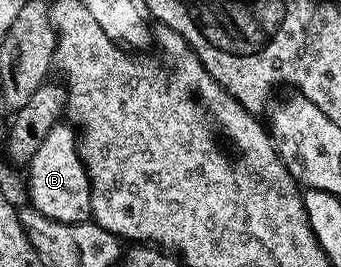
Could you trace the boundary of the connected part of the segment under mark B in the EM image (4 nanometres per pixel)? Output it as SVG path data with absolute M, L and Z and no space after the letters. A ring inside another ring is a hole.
M60 122L48 130L48 138L44 138L40 150L32 154L28 165L30 171L30 200L37 212L44 214L49 220L81 224L91 219L90 178L78 153L76 132L69 123Z

